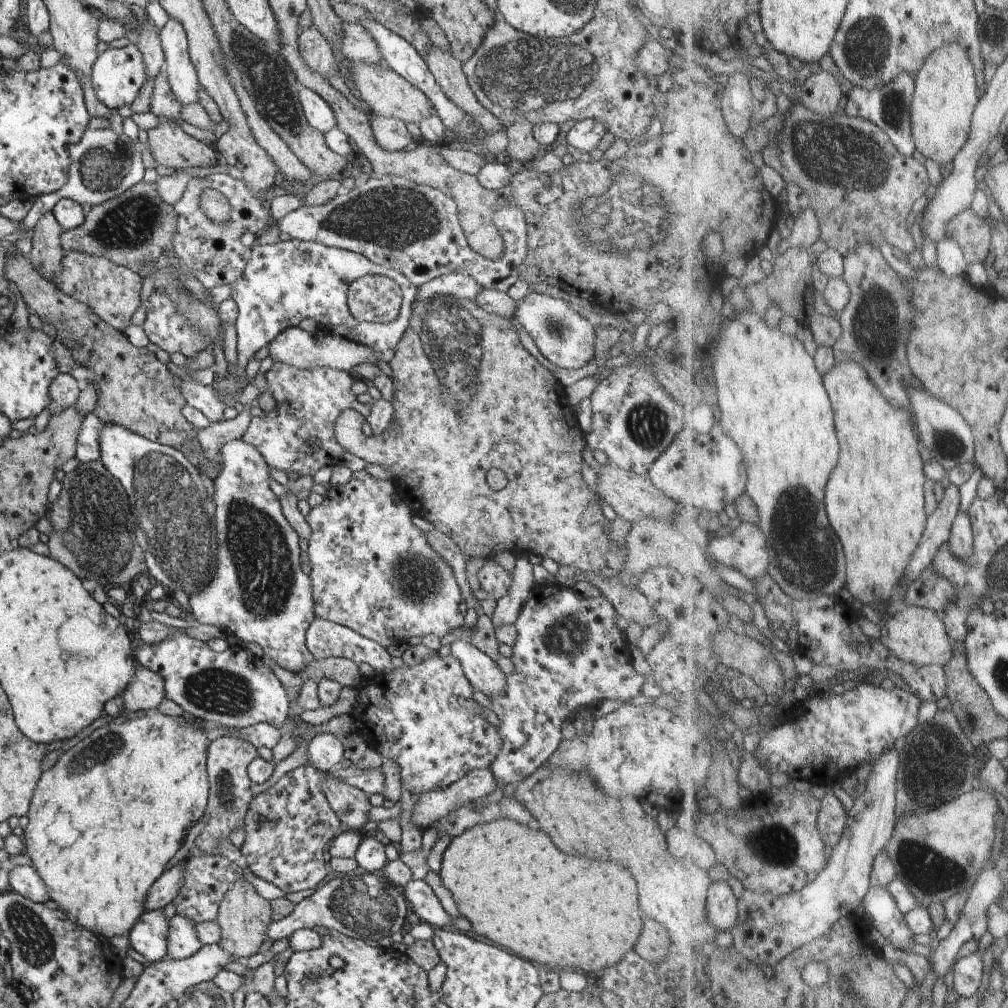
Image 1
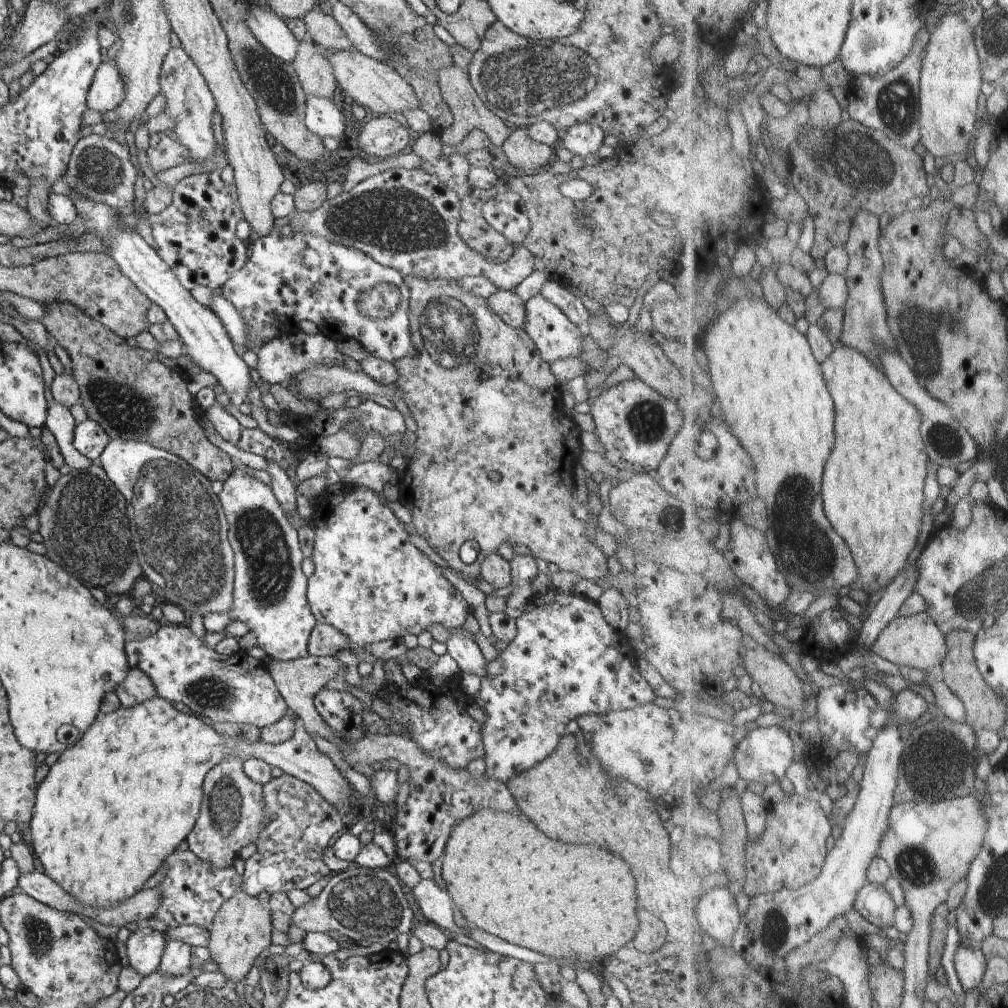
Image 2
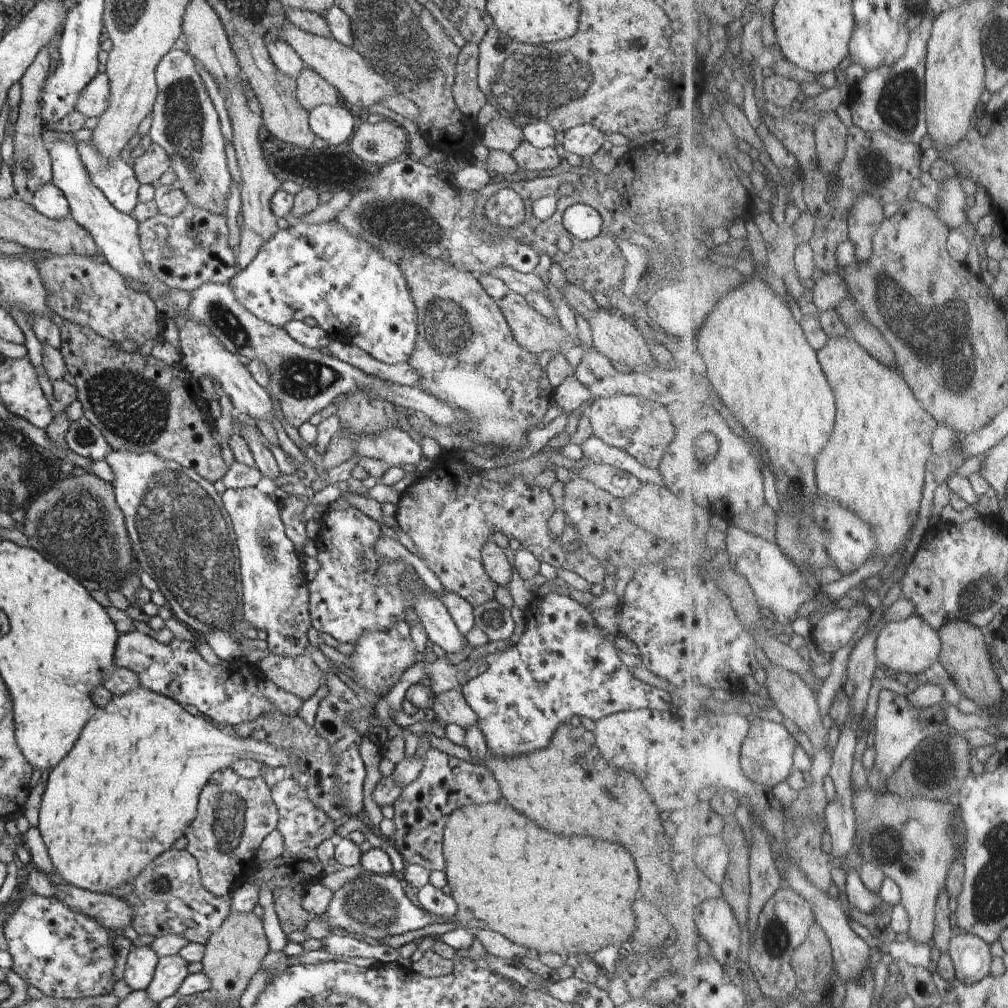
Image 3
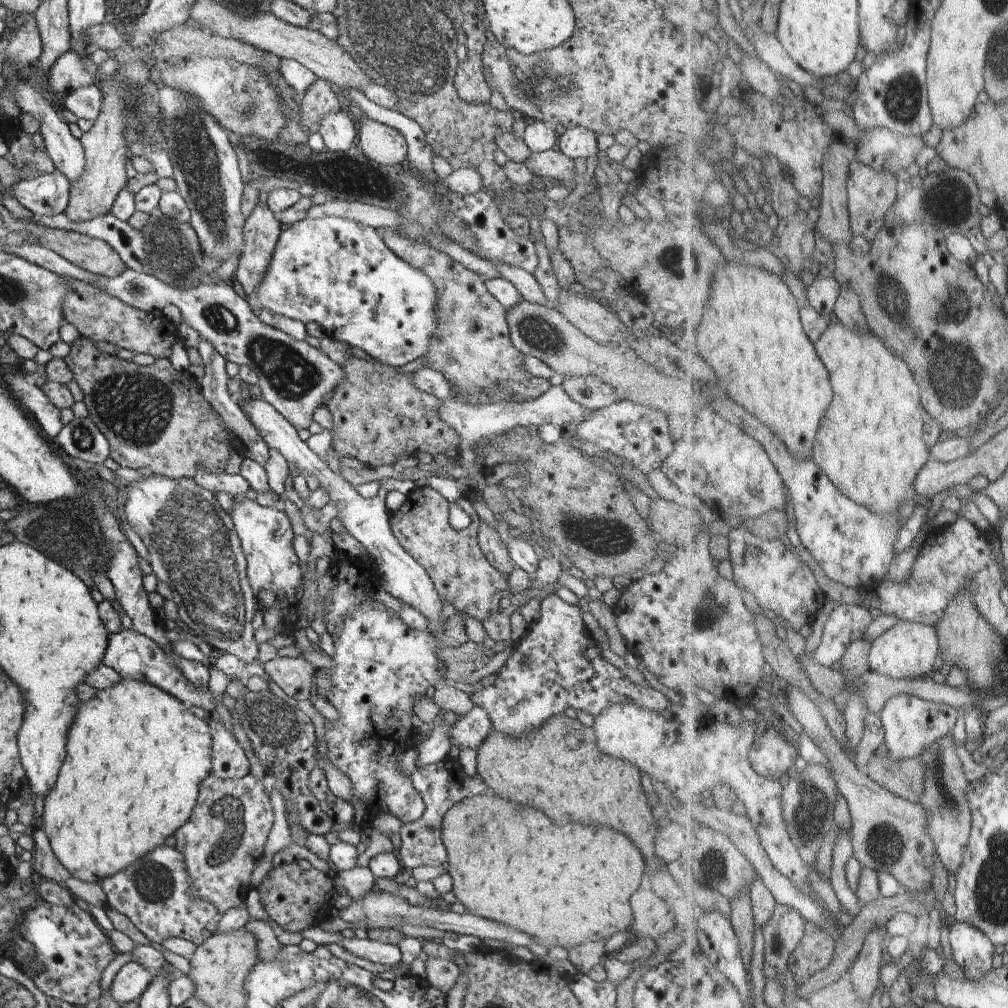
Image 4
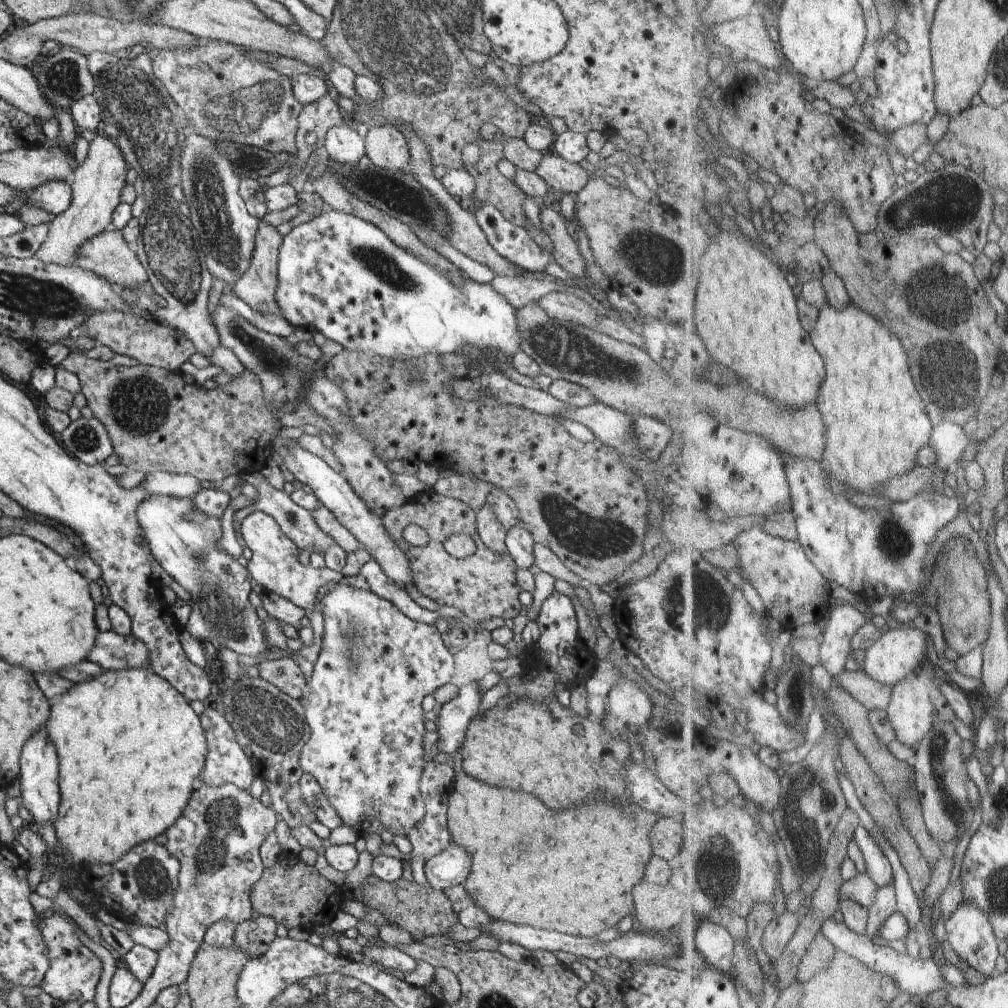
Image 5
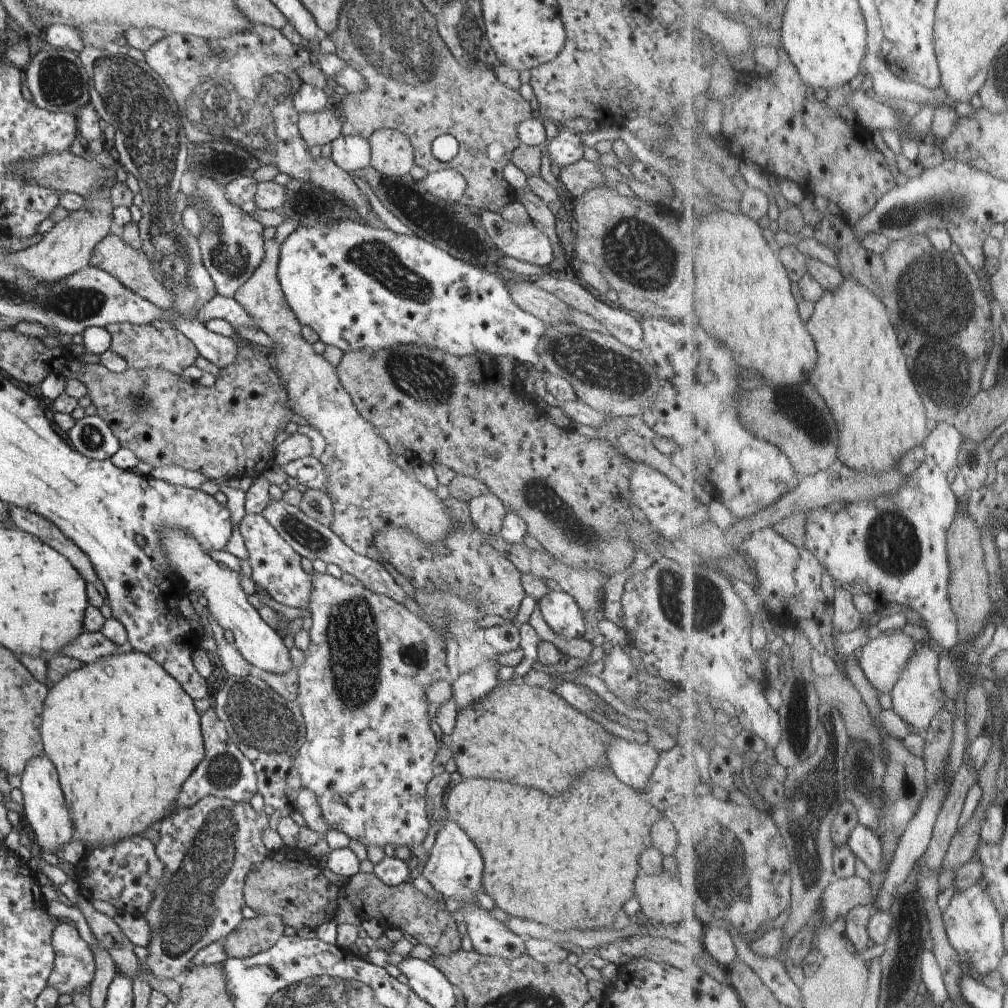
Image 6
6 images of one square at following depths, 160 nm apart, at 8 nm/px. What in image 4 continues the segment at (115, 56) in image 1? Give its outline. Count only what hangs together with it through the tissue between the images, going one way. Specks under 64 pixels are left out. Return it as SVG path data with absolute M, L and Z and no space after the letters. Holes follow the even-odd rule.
M90 83L66 95L63 104L78 118L95 121L100 114L100 104L102 104L102 92L98 83Z

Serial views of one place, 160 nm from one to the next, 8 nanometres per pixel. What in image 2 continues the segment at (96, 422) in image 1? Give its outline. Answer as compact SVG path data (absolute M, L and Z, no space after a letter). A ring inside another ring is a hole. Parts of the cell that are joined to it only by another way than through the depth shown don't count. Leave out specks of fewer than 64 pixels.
M90 418L76 425L73 432L74 448L93 462L98 461L109 439L106 431Z

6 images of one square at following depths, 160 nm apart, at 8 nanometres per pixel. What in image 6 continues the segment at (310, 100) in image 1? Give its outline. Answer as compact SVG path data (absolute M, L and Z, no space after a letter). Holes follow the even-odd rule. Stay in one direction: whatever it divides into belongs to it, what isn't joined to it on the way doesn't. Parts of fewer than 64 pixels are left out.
M340 135L331 142L331 159L346 172L353 173L371 164L369 142L361 136Z

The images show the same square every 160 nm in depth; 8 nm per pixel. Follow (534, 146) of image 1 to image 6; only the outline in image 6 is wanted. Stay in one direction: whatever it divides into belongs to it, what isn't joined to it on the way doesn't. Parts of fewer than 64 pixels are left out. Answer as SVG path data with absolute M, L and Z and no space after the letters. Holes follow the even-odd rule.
M580 159L576 164L557 168L558 180L564 190L577 199L595 186L610 185L598 165L587 159Z

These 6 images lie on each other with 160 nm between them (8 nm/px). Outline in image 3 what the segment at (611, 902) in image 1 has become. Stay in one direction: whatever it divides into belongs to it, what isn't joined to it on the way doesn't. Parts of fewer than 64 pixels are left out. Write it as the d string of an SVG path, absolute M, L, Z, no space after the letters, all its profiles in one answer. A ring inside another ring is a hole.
M504 798L495 803L464 805L452 812L446 821L443 832L443 855L445 858L445 874L448 888L450 888L451 895L457 904L457 911L454 916L457 924L455 922L428 924L428 926L418 928L418 930L408 930L404 934L394 934L394 936L379 939L378 941L382 944L389 945L393 949L398 950L408 942L419 941L422 937L440 937L444 933L458 928L474 932L479 929L490 929L502 934L502 936L505 936L518 946L526 947L527 949L538 952L538 954L547 952L559 954L565 959L570 955L590 955L591 952L596 952L605 946L610 946L610 944L620 947L622 942L630 940L630 936L632 936L635 930L636 921L634 911L632 910L632 902L638 896L638 872L636 872L636 866L634 866L632 858L628 856L628 852L622 846L612 844L612 842L594 840L594 838L578 838L578 836L562 838L562 836L556 836L556 834L552 834L548 830L542 830L534 822L530 822L524 814L518 814L514 808L510 808Z

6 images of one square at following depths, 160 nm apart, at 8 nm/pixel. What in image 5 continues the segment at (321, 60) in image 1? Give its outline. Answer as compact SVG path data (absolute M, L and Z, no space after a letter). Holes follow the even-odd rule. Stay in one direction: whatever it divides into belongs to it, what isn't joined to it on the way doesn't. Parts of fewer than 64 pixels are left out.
M328 93L322 99L303 106L297 119L295 149L298 152L294 156L295 161L304 166L313 152L324 151L328 130L343 124L340 109L339 104Z

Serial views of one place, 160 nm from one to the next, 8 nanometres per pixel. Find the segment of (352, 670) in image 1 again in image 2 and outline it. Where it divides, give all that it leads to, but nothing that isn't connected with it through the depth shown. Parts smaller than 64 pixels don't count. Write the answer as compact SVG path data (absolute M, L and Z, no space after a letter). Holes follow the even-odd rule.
M308 654L304 658L299 658L293 661L276 661L272 658L265 660L266 666L271 674L271 677L276 683L277 689L281 692L282 698L286 701L289 708L304 721L306 732L312 736L320 736L333 742L342 752L348 746L354 746L359 740L360 736L355 736L353 733L350 736L342 736L338 734L327 722L319 715L315 709L313 700L320 690L330 682L336 680L340 676L341 671L344 669L342 662L336 657L315 657Z

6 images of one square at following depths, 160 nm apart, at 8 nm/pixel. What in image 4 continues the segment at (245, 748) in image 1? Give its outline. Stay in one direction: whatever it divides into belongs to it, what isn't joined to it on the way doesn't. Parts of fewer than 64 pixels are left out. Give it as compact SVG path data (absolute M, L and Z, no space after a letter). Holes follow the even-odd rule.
M211 772L200 783L197 803L190 820L174 834L175 847L184 855L187 871L191 876L192 897L206 899L223 912L244 904L252 888L250 883L252 872L262 857L264 844L268 840L274 822L271 798L266 793L263 779L258 779L250 773L241 779L221 779Z

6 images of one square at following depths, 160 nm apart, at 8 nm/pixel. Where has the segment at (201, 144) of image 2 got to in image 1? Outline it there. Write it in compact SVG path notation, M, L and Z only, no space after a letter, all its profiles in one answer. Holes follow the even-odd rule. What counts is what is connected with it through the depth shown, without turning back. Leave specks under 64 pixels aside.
M169 17L165 26L159 30L159 39L165 56L164 70L174 94L179 98L182 105L200 102L198 99L198 87L200 84L196 69L189 57L189 44L184 27L180 22Z

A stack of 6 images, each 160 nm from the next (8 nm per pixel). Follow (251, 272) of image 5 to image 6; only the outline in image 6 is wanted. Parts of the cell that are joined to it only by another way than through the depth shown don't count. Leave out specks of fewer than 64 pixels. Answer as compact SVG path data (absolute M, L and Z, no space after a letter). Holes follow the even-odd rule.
M274 238L264 241L265 253L258 268L254 269L252 276L234 293L234 298L250 313L255 320L256 328L268 333L274 339L275 346L270 353L274 368L284 382L288 400L293 406L292 412L307 420L310 426L322 434L327 447L319 461L323 464L327 474L327 492L333 500L334 520L330 528L338 538L347 544L354 552L382 561L381 554L374 544L375 534L388 523L408 528L410 533L416 534L430 550L442 552L443 538L451 534L457 523L451 518L451 513L434 491L427 489L413 476L408 475L400 466L394 463L395 454L390 452L390 445L381 437L367 420L364 420L356 410L352 398L342 386L335 367L333 367L321 354L317 354L300 335L301 324L292 312L278 277L280 245Z

